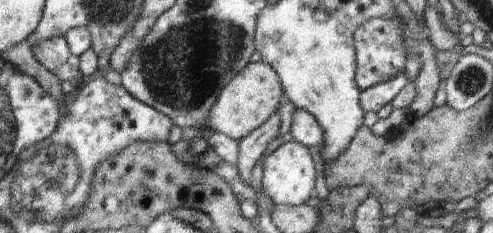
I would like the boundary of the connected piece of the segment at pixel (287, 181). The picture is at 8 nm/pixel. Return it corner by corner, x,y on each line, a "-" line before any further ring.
298,141
282,143
264,160
262,191
270,197
273,204
298,206
304,204
309,197
315,196
315,165
307,146

